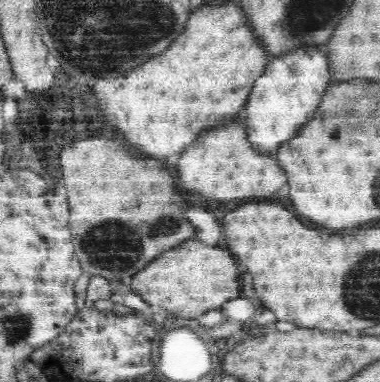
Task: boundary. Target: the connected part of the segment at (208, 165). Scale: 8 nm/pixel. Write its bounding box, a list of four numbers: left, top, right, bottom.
[177,117,287,202]

